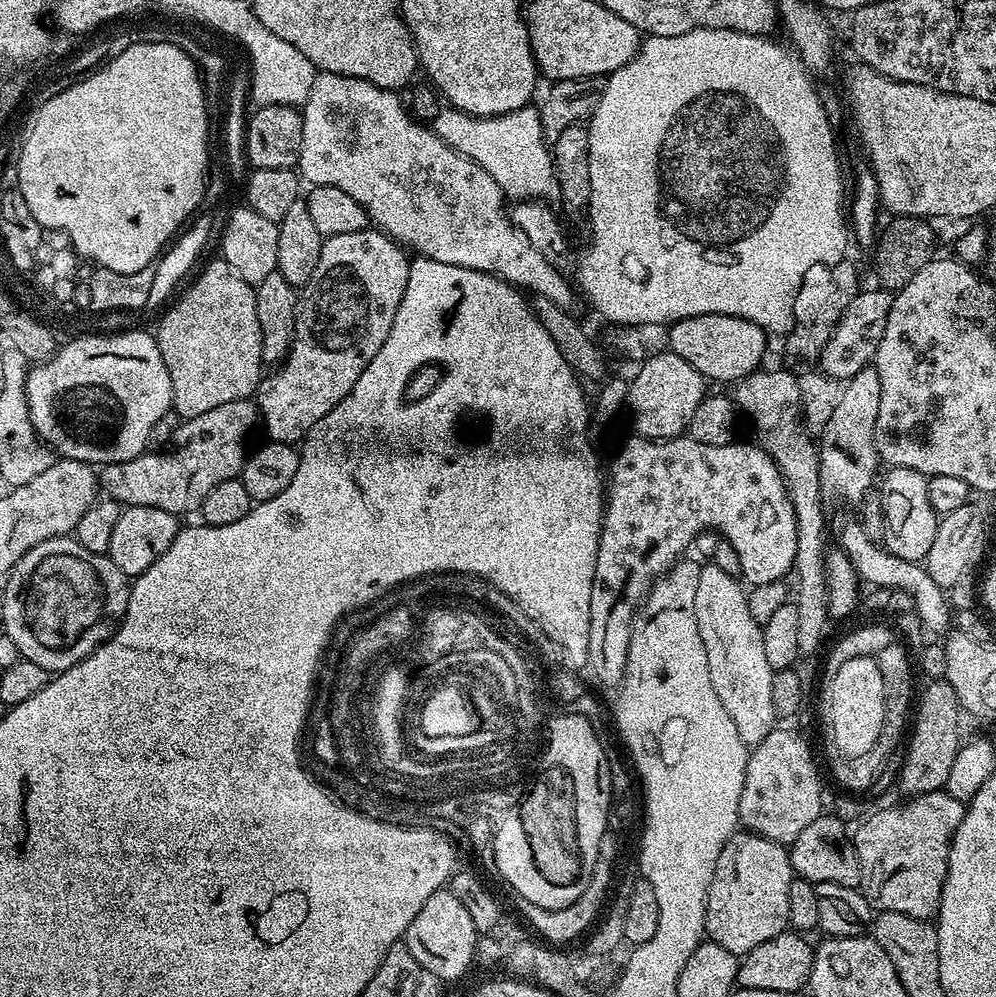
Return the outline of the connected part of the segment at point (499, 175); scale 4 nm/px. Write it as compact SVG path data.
M444 106L438 118L431 121L430 127L455 152L482 166L482 170L486 170L486 174L498 182L509 201L540 200L548 198L544 196L557 195L552 153L540 126L540 113L535 107L510 110L510 114L497 116L471 116L459 112L457 108Z

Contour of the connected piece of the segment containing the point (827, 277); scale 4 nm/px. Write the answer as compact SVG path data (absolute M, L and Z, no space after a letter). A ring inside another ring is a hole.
M841 262L833 265L816 263L804 273L794 300L795 321L783 339L785 340L784 352L788 361L799 362L802 366L810 363L813 365L819 361L821 351L829 341L834 326L840 321L846 306L860 288L856 268L848 263Z

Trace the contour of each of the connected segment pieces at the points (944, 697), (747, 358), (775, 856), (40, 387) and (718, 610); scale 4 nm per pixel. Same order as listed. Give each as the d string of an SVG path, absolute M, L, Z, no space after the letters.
M945 679L933 680L925 685L924 693L921 696L919 693L914 704L914 719L910 724L906 747L903 749L904 761L900 764L900 780L898 776L898 788L900 784L901 790L905 792L903 795L908 798L941 791L962 745L960 739L962 709L954 690Z
M702 314L679 320L667 329L667 351L686 358L694 370L704 375L705 381L730 380L737 382L759 369L765 362L764 351L768 348L769 333L746 318L730 314Z
M737 830L726 842L710 882L704 931L707 939L726 946L737 958L745 956L754 946L770 942L789 927L790 886L794 879L792 857L785 845L756 832Z
M150 331L147 336L123 336L119 339L100 340L77 340L62 344L47 360L29 367L28 376L25 378L25 402L28 404L30 422L37 435L44 444L59 454L65 460L81 460L93 466L103 466L132 460L135 456L144 455L149 447L148 439L152 436L152 431L160 424L160 419L172 408L172 387L170 377L165 375L164 365L161 364L160 356L157 356L158 347L153 347L152 342L155 335Z
M711 562L705 563L698 574L698 591L694 597L694 618L698 618L698 634L702 634L702 646L706 646L706 666L710 666L710 686L718 694L718 702L730 714L730 722L738 729L738 738L749 746L761 744L778 724L774 710L772 693L772 673L770 662L766 662L766 650L762 646L762 625L754 622L750 615L748 593L745 585L737 577L718 570Z

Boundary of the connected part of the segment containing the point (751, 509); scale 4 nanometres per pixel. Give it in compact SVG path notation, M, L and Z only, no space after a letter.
M631 438L624 444L624 449L616 456L612 464L612 480L606 484L606 507L604 518L600 525L600 541L598 542L598 554L596 555L596 569L594 570L594 582L590 594L590 650L588 651L587 667L605 684L606 687L615 689L624 679L626 670L626 658L628 657L628 643L632 633L632 621L644 599L648 594L650 582L664 575L673 564L677 563L685 555L684 551L692 548L692 540L699 532L718 532L723 539L728 540L738 553L740 573L743 581L751 587L766 585L775 580L784 580L793 571L795 551L798 543L798 530L796 529L794 506L788 496L787 486L778 466L772 461L770 454L755 443L727 444L726 446L706 446L702 442L691 438L677 438L675 440L642 440Z

